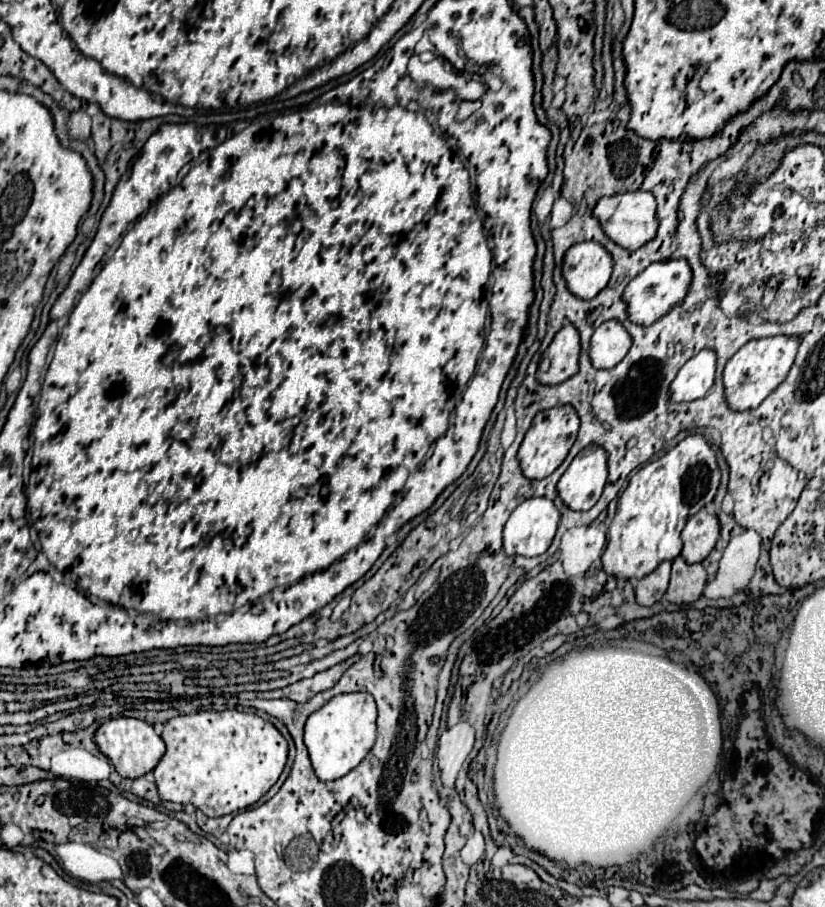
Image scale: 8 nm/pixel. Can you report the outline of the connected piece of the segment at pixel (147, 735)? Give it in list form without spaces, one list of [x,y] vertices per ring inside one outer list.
[[[120,716],[102,723],[94,733],[94,741],[100,747],[100,751],[112,761],[116,771],[122,777],[130,777],[130,779],[150,773],[158,765],[160,757],[164,755],[164,741],[154,731],[154,727],[148,725],[146,721],[132,717]]]

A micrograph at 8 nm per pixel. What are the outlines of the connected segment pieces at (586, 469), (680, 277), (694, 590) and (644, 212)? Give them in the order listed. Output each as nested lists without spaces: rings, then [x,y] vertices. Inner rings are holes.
[[[592,445],[584,449],[584,453],[580,451],[560,477],[556,485],[558,497],[574,511],[588,511],[600,499],[606,477],[606,451]]]
[[[670,259],[662,263],[652,263],[640,275],[636,275],[624,289],[622,299],[626,303],[628,319],[636,325],[652,325],[662,315],[666,315],[674,305],[678,305],[690,289],[692,271],[684,259]]]
[[[682,557],[672,561],[672,577],[666,591],[666,599],[676,605],[692,605],[702,597],[706,585],[706,569],[700,563],[688,565]]]
[[[628,191],[612,197],[602,197],[596,207],[592,209],[592,217],[598,219],[602,231],[620,247],[624,249],[638,249],[646,241],[650,241],[656,235],[658,219],[656,219],[656,201],[650,191]]]

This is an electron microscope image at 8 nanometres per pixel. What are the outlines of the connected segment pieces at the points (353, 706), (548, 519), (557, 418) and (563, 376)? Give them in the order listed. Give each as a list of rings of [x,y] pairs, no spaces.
[[[344,693],[314,711],[304,725],[304,745],[320,781],[334,781],[358,767],[376,741],[376,701],[370,693]]]
[[[532,497],[520,503],[504,525],[504,553],[536,557],[550,547],[560,513],[552,501]]]
[[[560,405],[560,407],[552,407],[548,411],[536,413],[536,417],[534,417],[530,429],[526,431],[524,441],[518,449],[518,461],[520,461],[522,473],[528,479],[544,479],[550,473],[554,473],[560,467],[560,463],[566,459],[566,453],[570,451],[572,443],[576,441],[578,427],[580,427],[580,417],[572,405]]]
[[[568,323],[554,335],[554,341],[544,351],[536,371],[536,379],[542,385],[558,385],[570,379],[578,371],[578,353],[580,353],[580,335],[576,327]]]

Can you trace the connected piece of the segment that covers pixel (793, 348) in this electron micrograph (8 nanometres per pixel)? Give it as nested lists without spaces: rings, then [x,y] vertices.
[[[766,337],[766,339],[756,339],[748,341],[724,367],[724,395],[728,407],[734,411],[746,411],[758,407],[788,375],[796,351],[798,351],[798,337]]]

